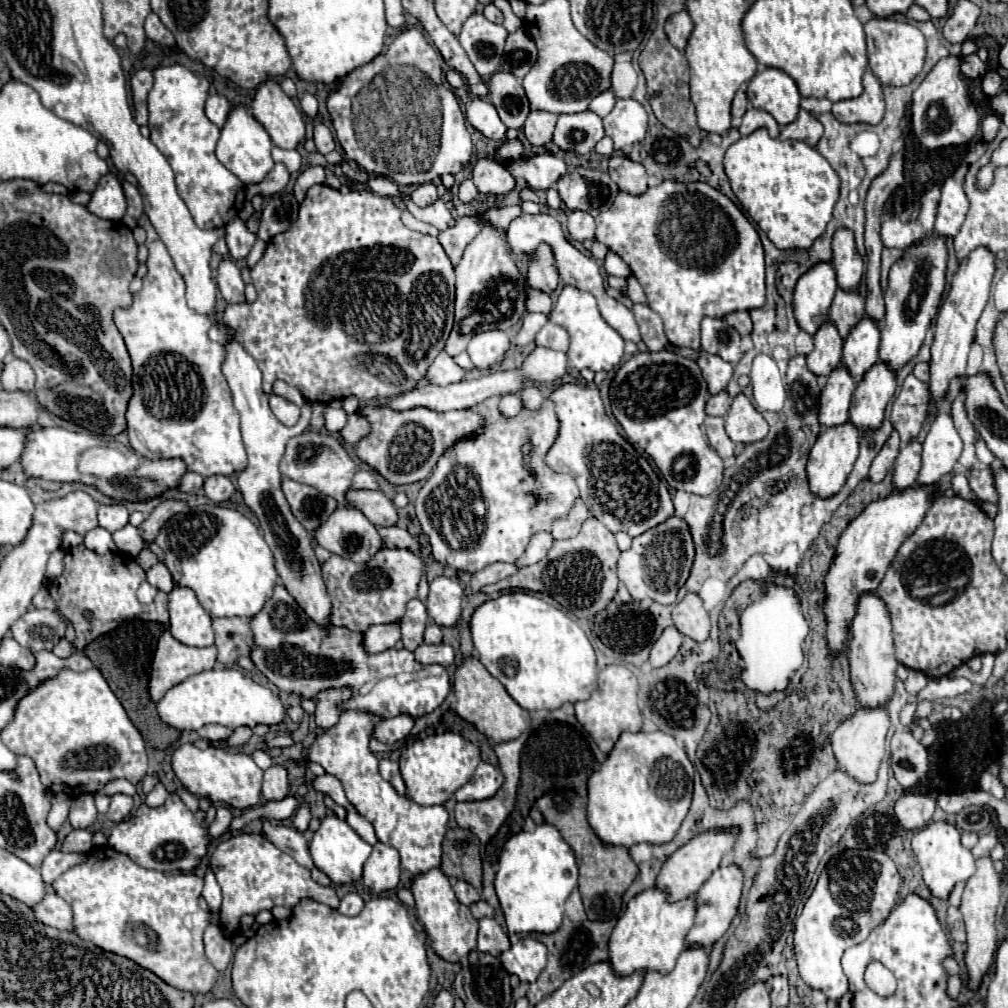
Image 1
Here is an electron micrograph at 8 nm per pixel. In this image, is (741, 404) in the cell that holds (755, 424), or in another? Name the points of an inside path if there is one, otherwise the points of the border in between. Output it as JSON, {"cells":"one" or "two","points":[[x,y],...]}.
{"cells":"one","points":[[747,412]]}

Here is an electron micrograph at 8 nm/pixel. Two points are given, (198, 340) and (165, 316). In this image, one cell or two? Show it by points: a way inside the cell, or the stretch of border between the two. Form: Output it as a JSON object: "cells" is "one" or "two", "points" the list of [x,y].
{"cells":"one","points":[[184,322]]}

